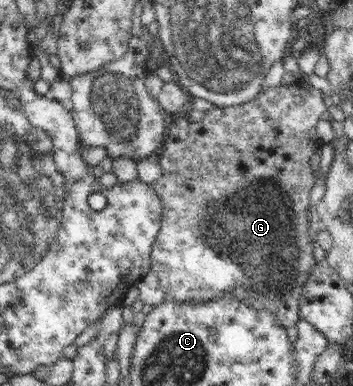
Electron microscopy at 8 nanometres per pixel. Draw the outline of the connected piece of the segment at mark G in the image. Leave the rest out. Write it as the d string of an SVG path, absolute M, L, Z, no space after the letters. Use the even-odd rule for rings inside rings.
M298 79L290 85L280 84L277 88L260 93L257 98L248 103L230 105L226 108L213 105L206 111L204 120L200 122L192 122L186 115L180 115L175 118L173 124L169 124L164 144L158 152L161 175L151 183L162 201L162 224L160 224L158 237L152 244L151 270L159 278L160 286L165 291L166 302L199 304L218 300L224 294L232 292L234 298L246 306L251 306L258 311L267 310L273 314L276 322L284 328L297 324L300 319L300 294L308 284L308 274L312 272L312 264L316 264L312 254L312 232L308 232L310 191L315 184L314 170L310 167L310 156L322 144L316 131L316 124L321 122L320 116L327 111L324 95L320 88L314 88L308 82ZM232 242L236 242L236 248L234 248L236 254L232 254L232 248L230 248Z

